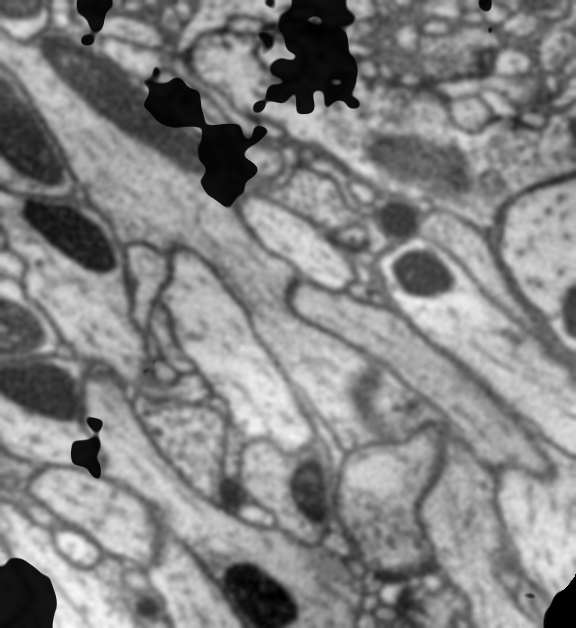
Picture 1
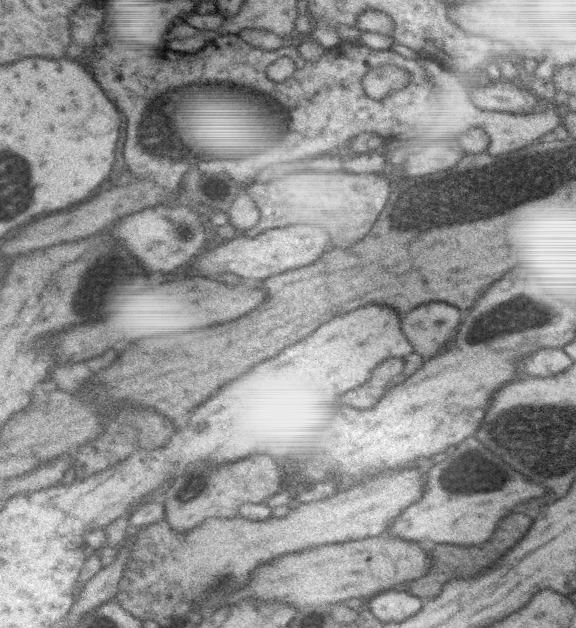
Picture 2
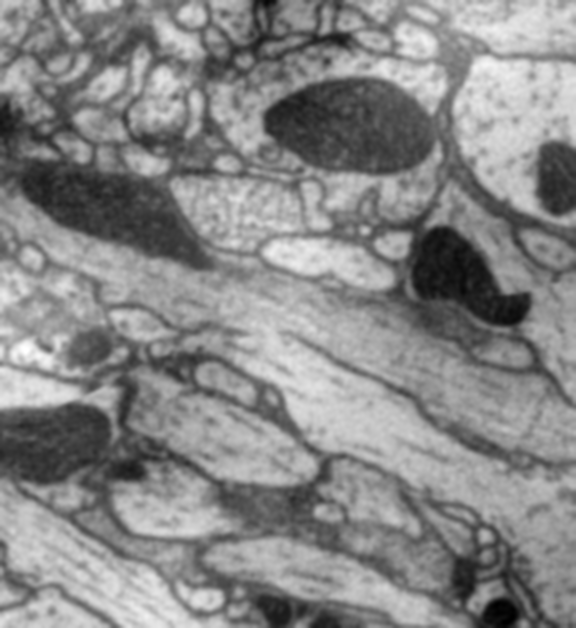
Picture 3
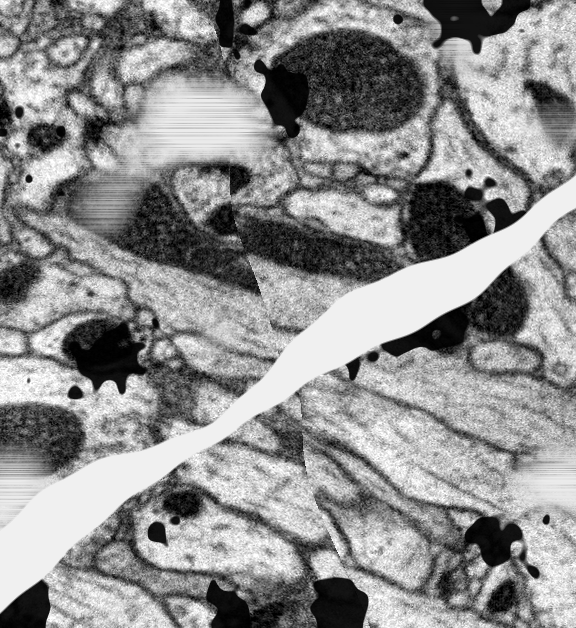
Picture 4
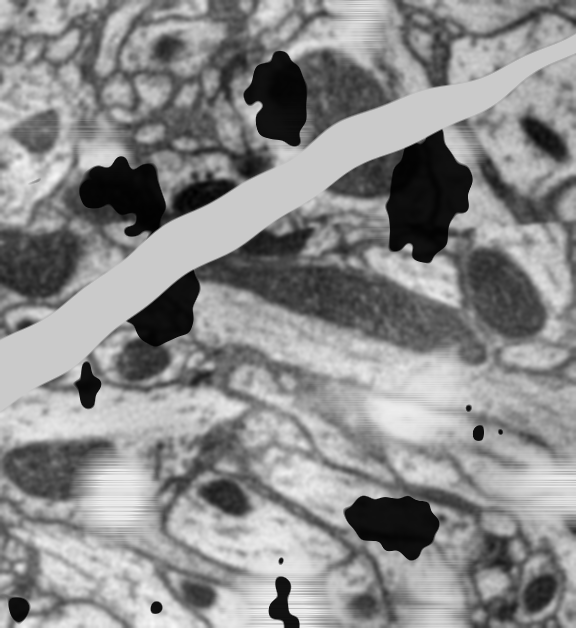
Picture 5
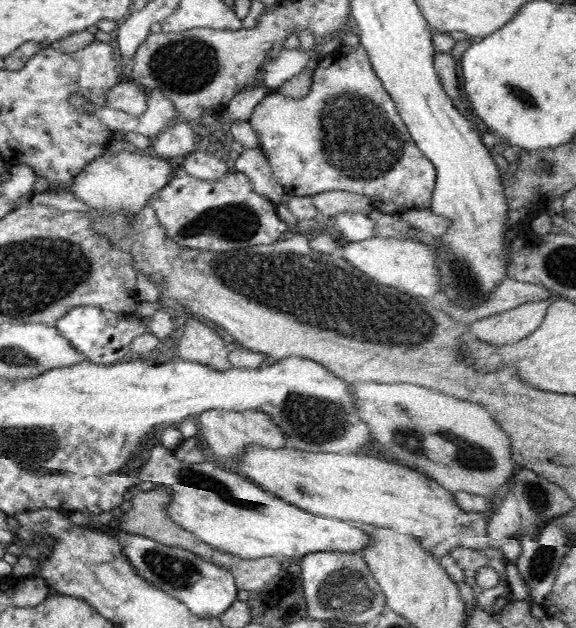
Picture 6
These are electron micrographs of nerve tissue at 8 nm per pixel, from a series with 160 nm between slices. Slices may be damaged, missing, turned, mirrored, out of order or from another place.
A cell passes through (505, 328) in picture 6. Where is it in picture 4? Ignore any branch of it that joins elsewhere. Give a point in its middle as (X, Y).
(493, 356)

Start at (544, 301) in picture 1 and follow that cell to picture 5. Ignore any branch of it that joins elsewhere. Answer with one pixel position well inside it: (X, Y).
(548, 108)

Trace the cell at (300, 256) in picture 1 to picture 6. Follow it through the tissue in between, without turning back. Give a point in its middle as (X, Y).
(404, 264)

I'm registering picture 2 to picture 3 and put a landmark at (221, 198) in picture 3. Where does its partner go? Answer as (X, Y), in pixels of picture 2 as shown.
(340, 194)

